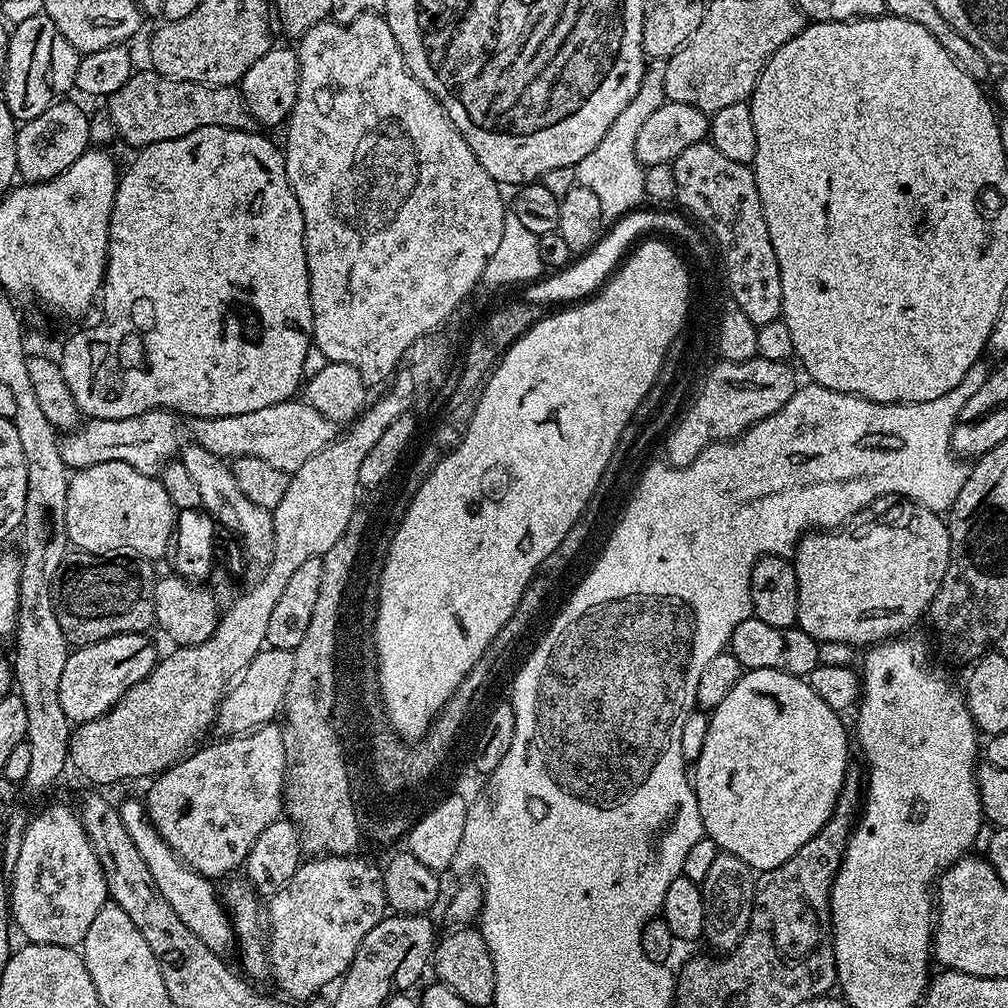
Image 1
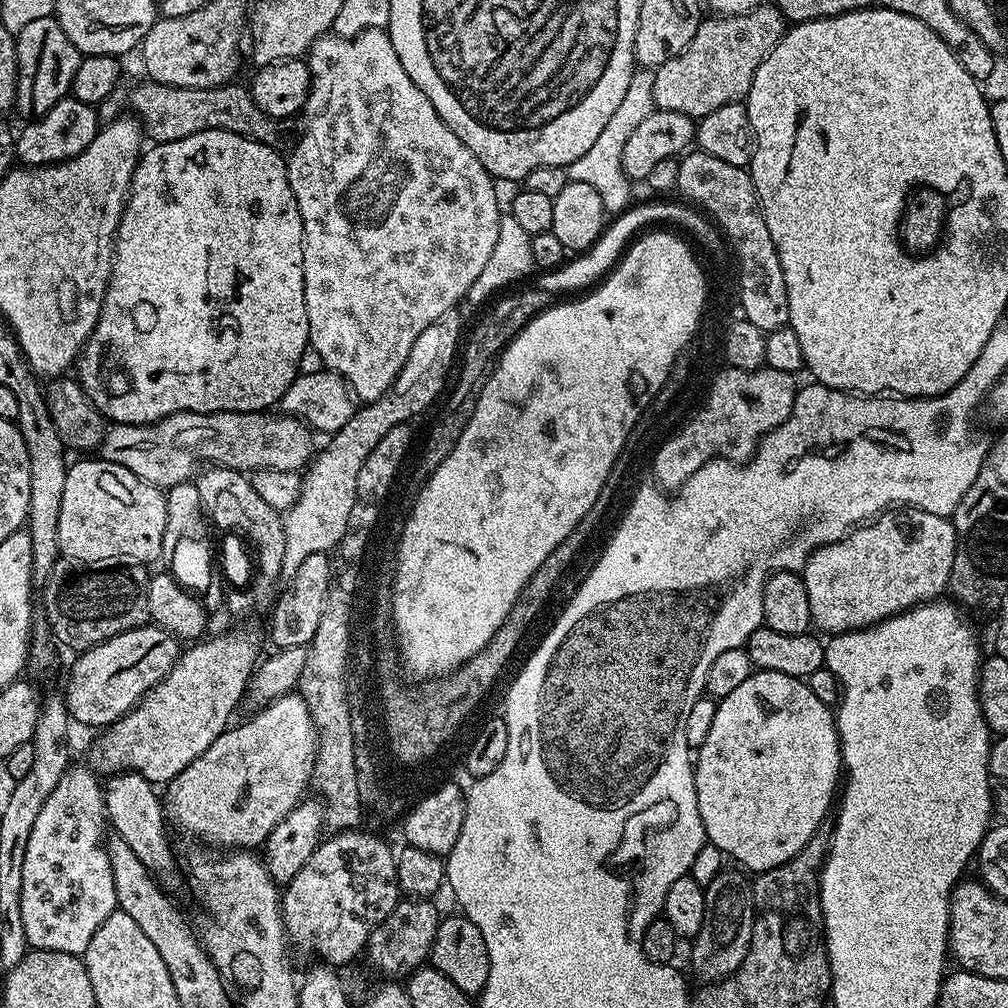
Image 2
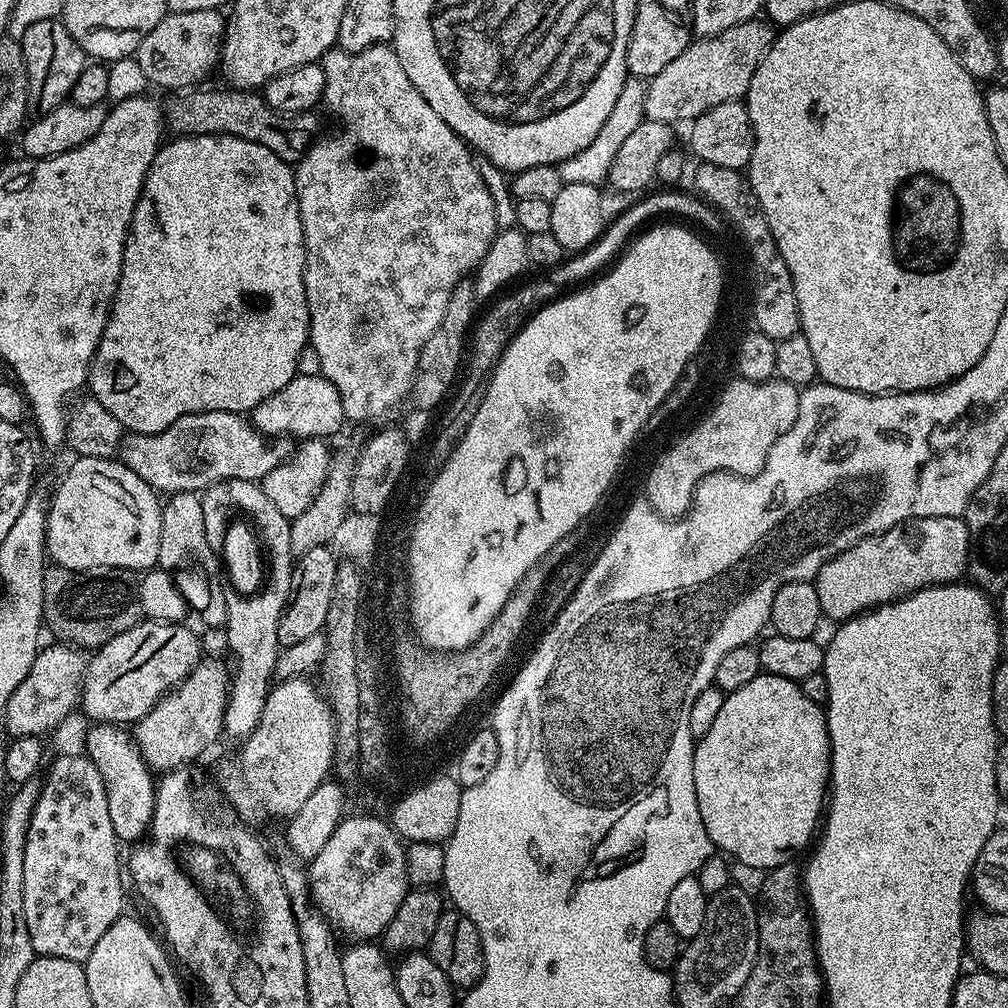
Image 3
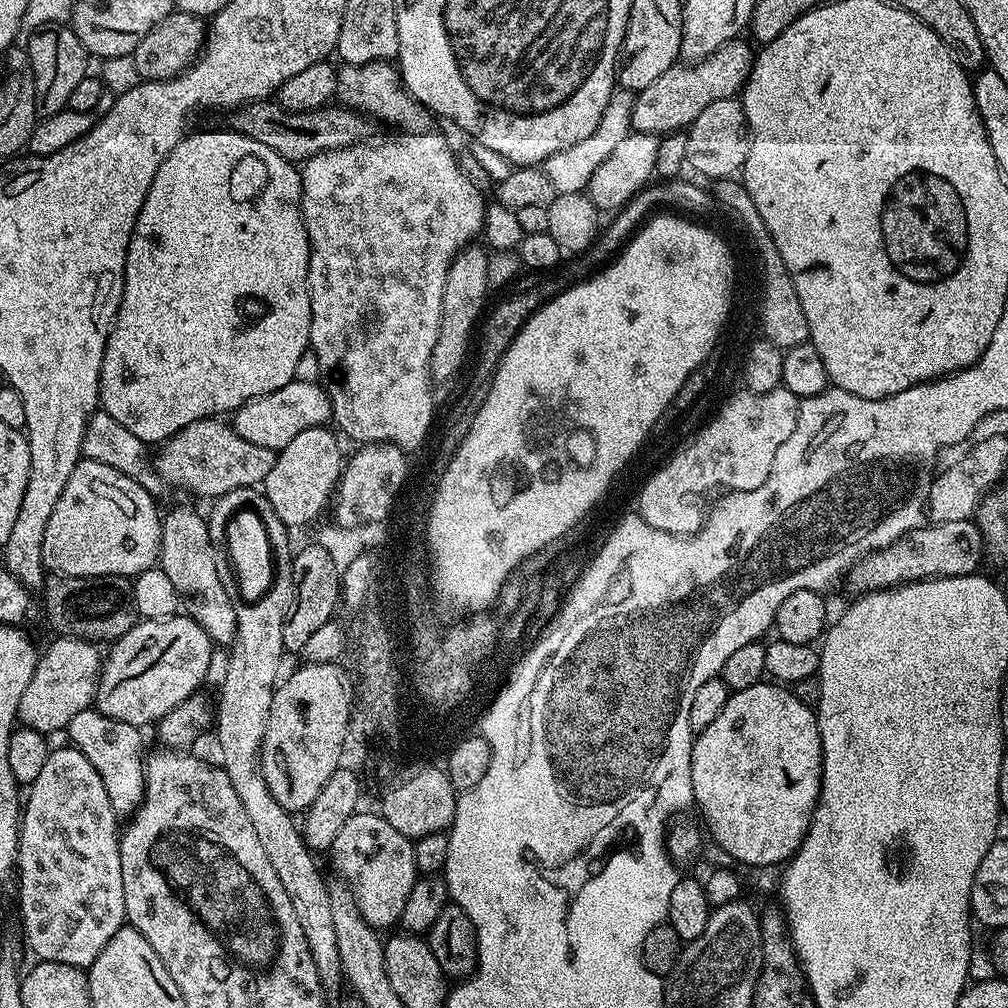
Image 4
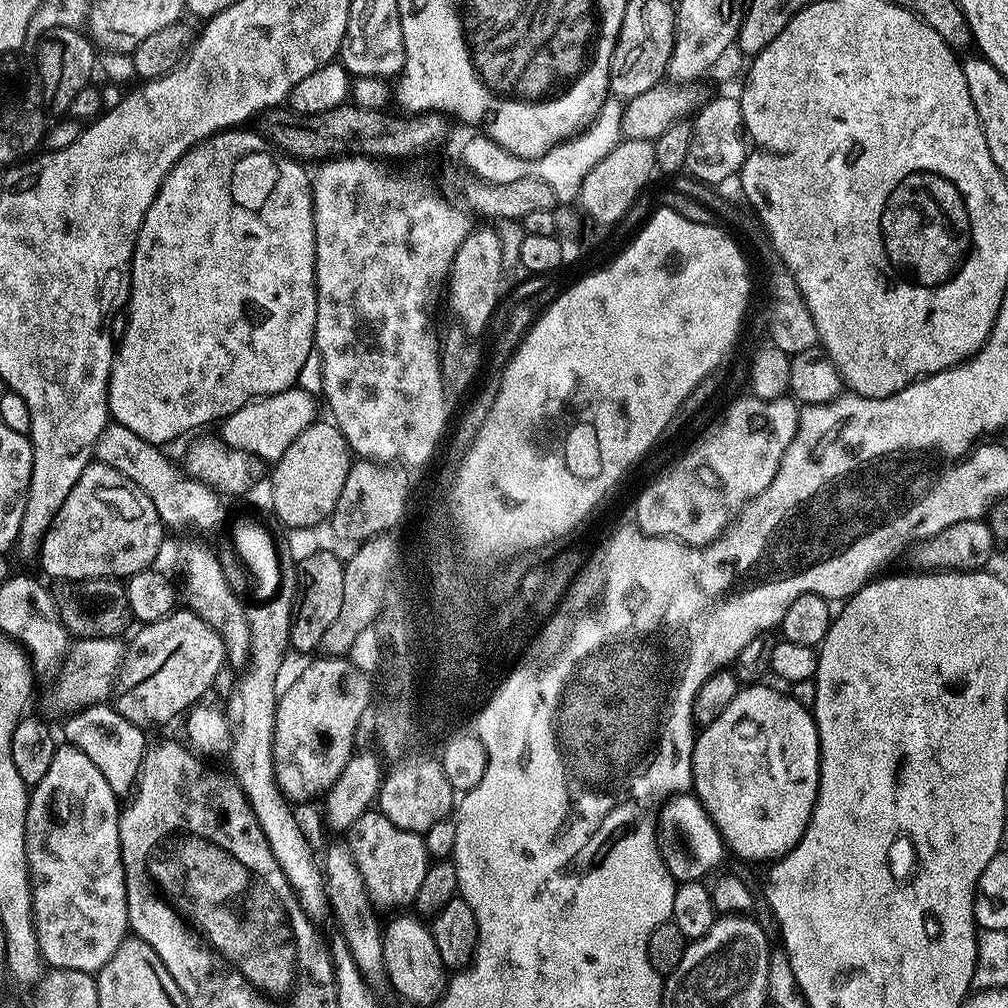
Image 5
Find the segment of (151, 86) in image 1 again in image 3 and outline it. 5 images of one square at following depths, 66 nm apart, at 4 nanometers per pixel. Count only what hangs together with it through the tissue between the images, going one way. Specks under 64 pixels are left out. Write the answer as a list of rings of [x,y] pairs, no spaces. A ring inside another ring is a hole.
[[[231,86],[224,88],[212,88],[209,92],[200,92],[204,90],[188,90],[173,102],[169,108],[166,108],[166,124],[173,133],[180,136],[237,136],[246,142],[258,142],[266,146],[278,158],[282,158],[289,164],[295,165],[301,158],[307,154],[309,148],[316,143],[321,135],[320,120],[316,117],[315,111],[310,112],[279,112],[271,108],[263,95],[256,90],[237,90]]]

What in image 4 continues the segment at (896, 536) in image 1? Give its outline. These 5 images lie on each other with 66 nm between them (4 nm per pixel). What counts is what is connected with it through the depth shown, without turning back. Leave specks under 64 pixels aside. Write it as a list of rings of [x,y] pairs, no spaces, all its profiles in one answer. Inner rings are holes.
[[[971,519],[929,524],[927,528],[916,528],[890,546],[865,556],[847,573],[846,581],[853,593],[863,594],[894,588],[898,584],[912,584],[916,580],[932,580],[935,576],[971,576],[985,556],[980,527]]]

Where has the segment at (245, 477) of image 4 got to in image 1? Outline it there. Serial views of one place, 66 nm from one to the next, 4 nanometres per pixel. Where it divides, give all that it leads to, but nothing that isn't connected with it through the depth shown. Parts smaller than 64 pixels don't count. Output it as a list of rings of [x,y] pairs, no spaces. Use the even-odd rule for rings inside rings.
[[[300,398],[279,400],[277,404],[262,406],[262,410],[254,410],[251,414],[200,418],[195,424],[195,443],[206,446],[206,450],[215,456],[262,458],[262,462],[270,462],[270,466],[289,474],[296,472],[306,458],[314,458],[318,450],[332,443],[338,435],[336,421],[327,420]],[[153,410],[130,418],[88,420],[59,437],[62,462],[66,462],[70,470],[98,466],[98,462],[126,462],[126,466],[134,466],[134,470],[142,474],[156,476],[169,459],[177,455],[175,419],[171,411]]]

